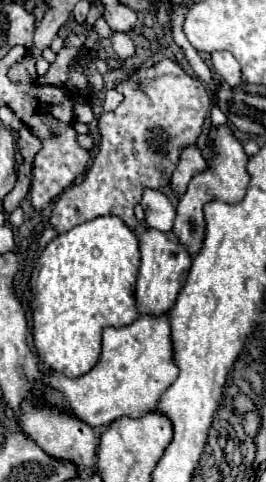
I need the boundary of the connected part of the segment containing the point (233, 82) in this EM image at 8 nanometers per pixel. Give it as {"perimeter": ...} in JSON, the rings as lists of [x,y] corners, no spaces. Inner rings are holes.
{"perimeter":[[[214,51],[210,55],[210,61],[212,61],[212,67],[218,75],[218,79],[222,83],[226,83],[228,87],[238,87],[242,83],[240,79],[240,63],[234,59],[232,53],[228,51]]]}

